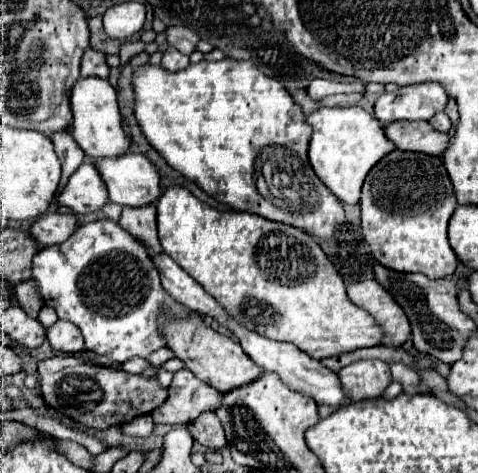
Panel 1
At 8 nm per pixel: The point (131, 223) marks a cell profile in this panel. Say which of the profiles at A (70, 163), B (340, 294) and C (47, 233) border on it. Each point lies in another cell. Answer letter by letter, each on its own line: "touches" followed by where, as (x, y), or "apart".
A: apart
B: touches (158, 229)
C: apart

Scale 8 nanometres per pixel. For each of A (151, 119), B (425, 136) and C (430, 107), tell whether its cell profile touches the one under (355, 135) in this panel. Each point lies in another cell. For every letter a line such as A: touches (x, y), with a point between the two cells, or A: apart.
A: touches (314, 169)
B: touches (389, 138)
C: touches (377, 119)

